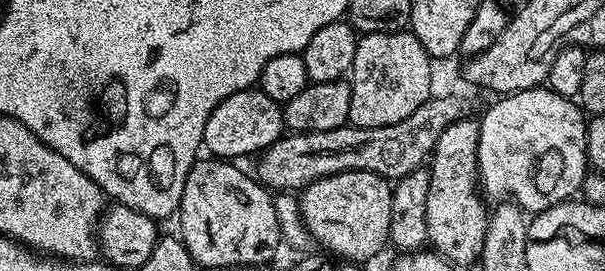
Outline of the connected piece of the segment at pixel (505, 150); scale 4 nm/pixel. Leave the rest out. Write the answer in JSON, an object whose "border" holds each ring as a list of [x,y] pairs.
{"border":[[[548,87],[522,89],[519,93],[499,96],[498,101],[480,117],[478,144],[478,184],[491,202],[512,198],[527,215],[542,213],[561,201],[569,201],[582,188],[588,166],[586,163],[586,123],[581,108],[571,98],[556,95]]]}

